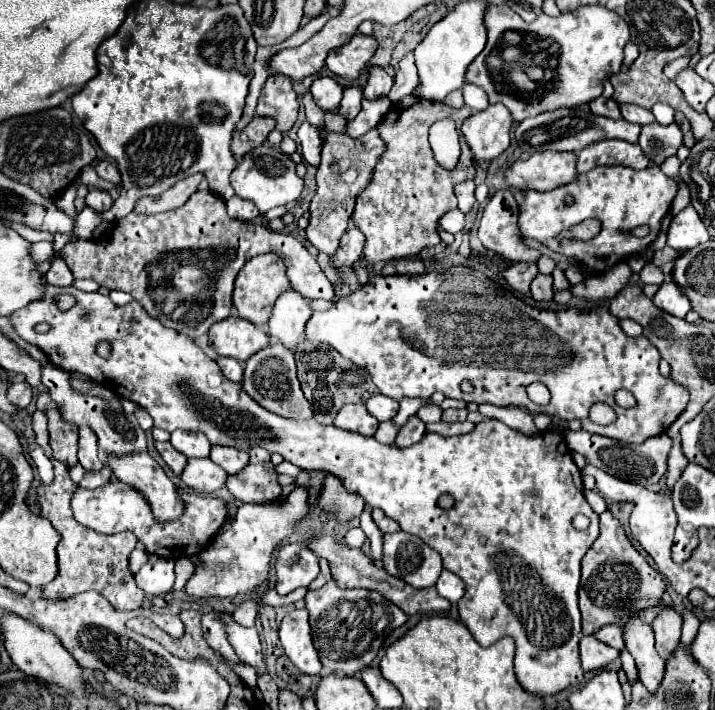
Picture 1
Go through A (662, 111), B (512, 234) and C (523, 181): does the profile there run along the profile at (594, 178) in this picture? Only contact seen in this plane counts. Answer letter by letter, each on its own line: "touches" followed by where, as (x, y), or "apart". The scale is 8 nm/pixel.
A: apart
B: touches (517, 223)
C: touches (553, 188)

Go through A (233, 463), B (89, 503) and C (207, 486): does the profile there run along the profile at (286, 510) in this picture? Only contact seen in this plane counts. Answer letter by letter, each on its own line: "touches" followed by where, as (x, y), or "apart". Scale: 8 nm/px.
A: apart
B: touches (206, 545)
C: apart

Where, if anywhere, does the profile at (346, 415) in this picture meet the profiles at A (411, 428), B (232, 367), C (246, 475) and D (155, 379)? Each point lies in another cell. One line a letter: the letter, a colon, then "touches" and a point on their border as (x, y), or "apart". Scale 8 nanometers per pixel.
A: apart
B: apart
C: apart
D: touches (352, 431)

